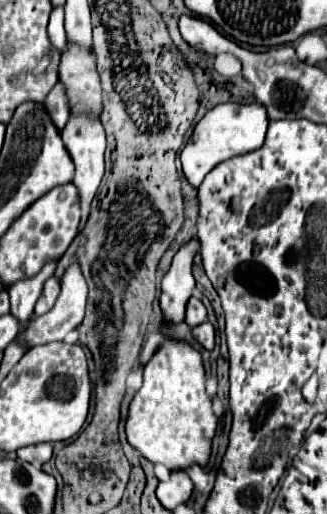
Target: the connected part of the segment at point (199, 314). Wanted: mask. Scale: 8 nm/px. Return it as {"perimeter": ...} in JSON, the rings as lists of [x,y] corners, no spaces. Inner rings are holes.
{"perimeter":[[[190,297],[188,307],[186,307],[186,319],[184,319],[184,321],[186,321],[190,327],[196,327],[196,325],[200,325],[200,323],[206,321],[206,307],[204,307],[204,303],[202,303],[200,299]]]}

